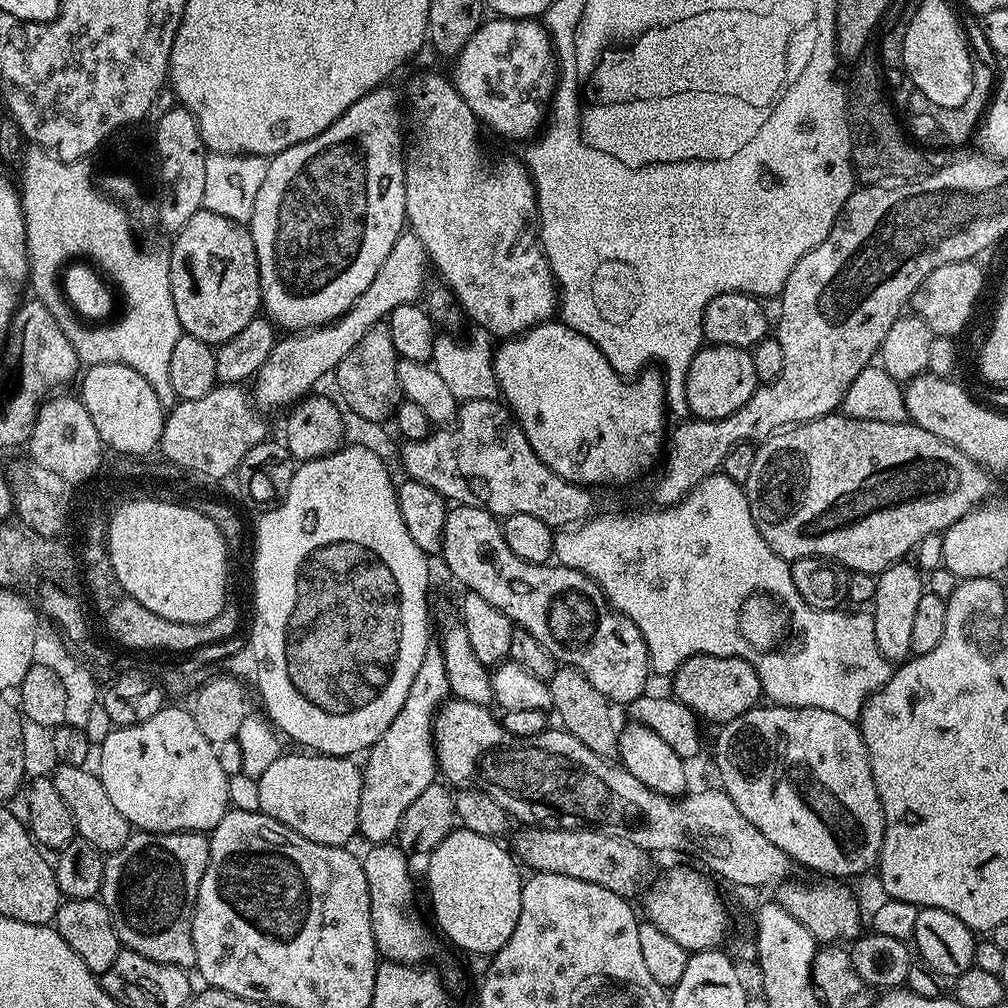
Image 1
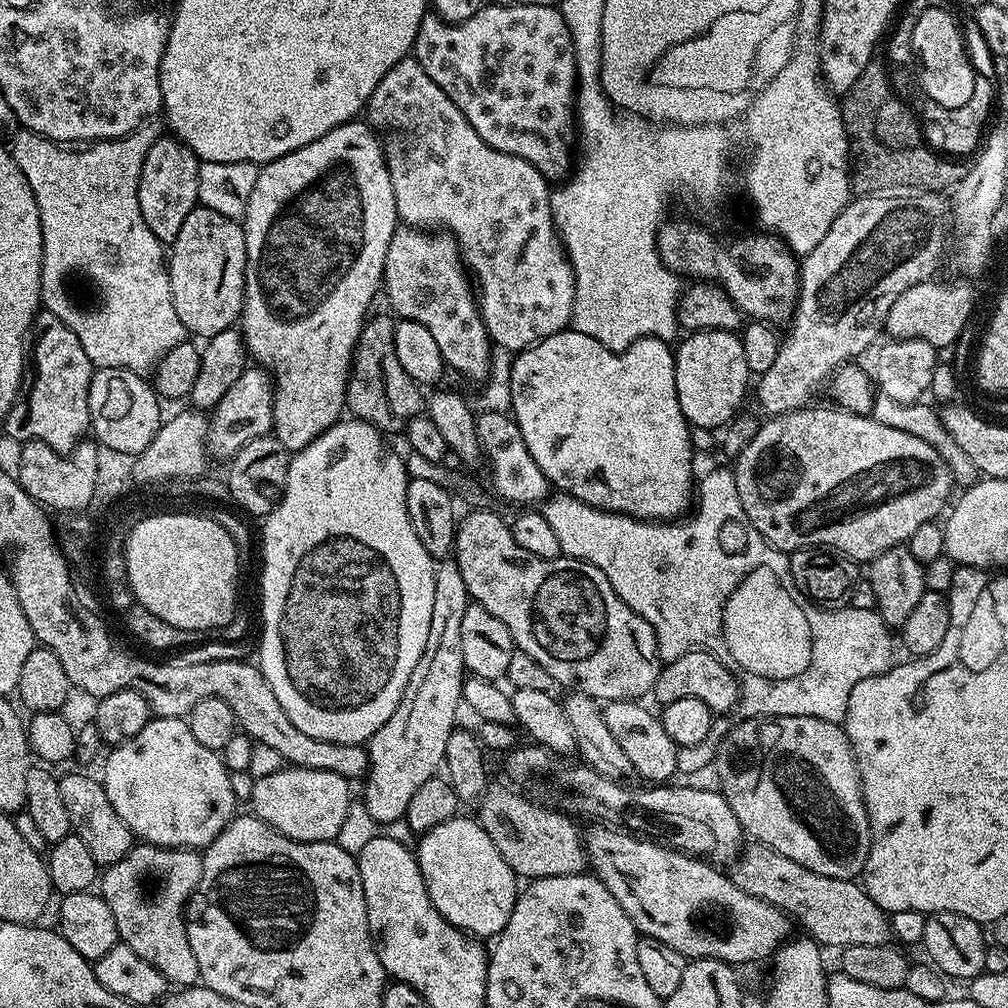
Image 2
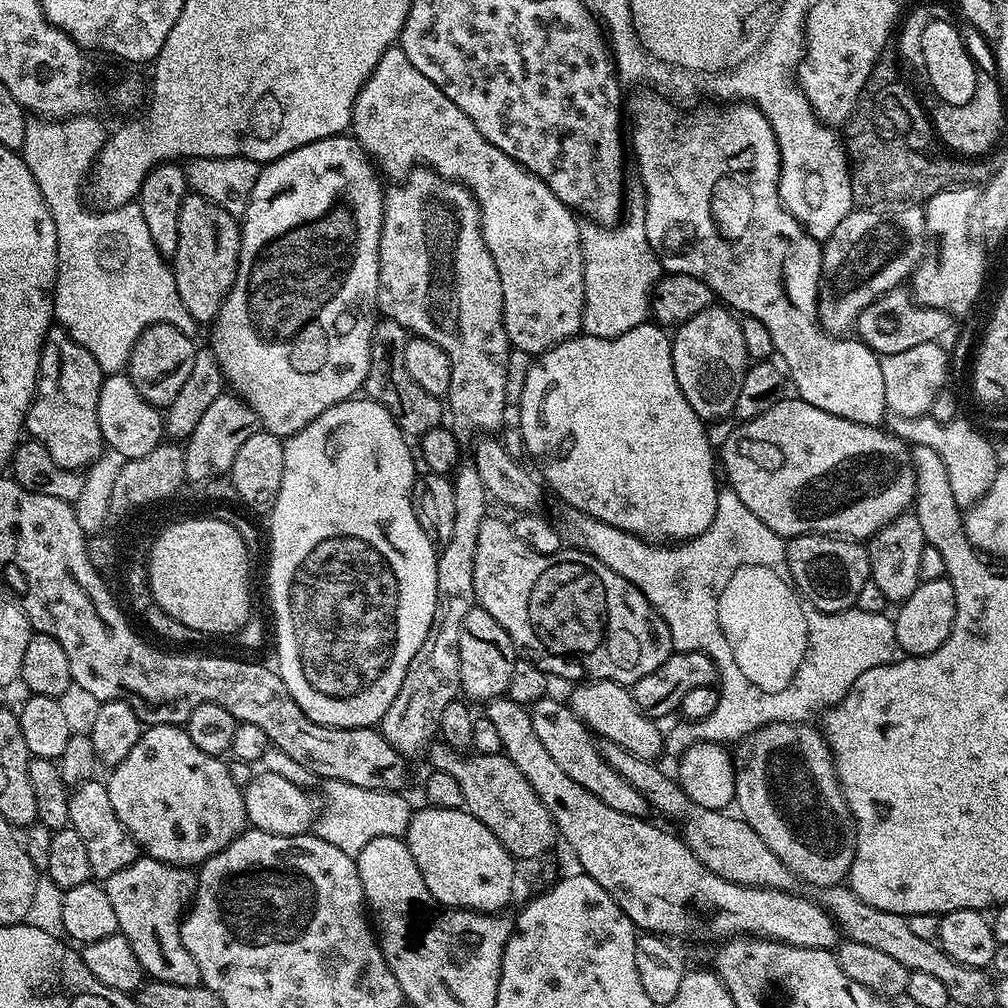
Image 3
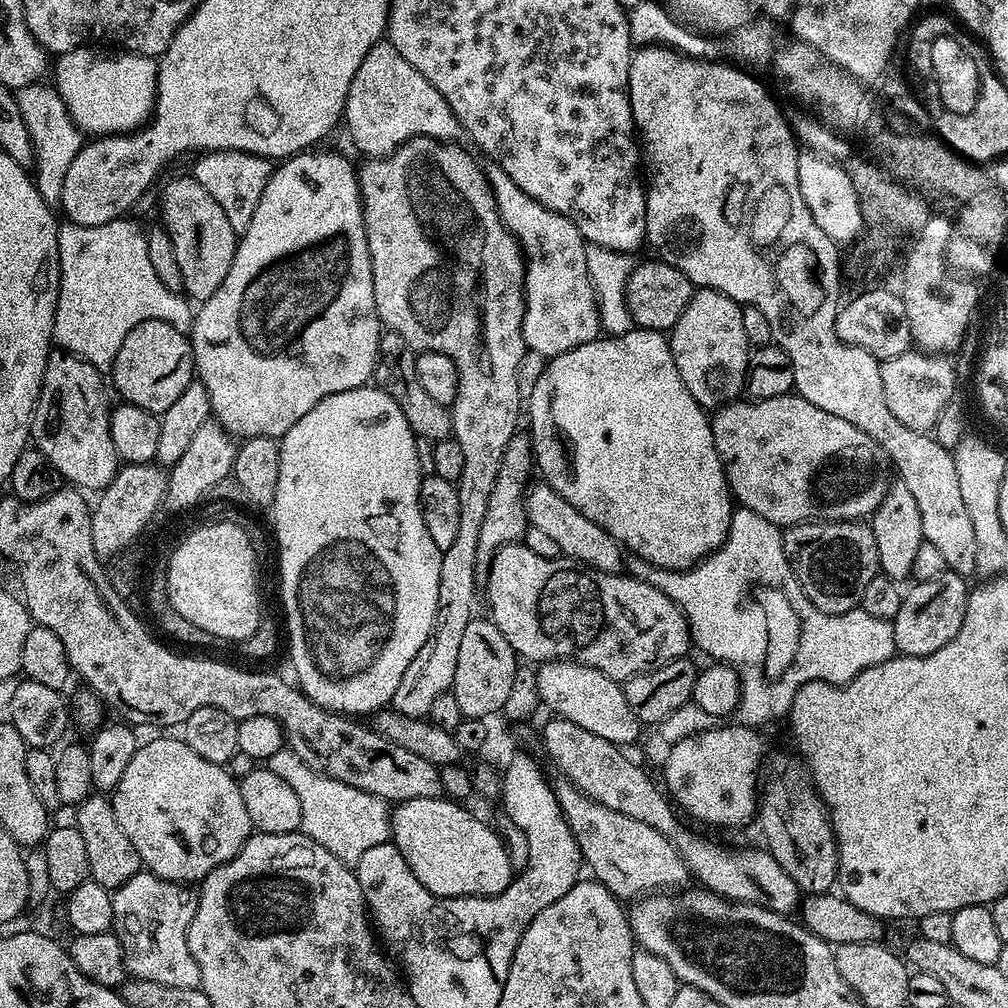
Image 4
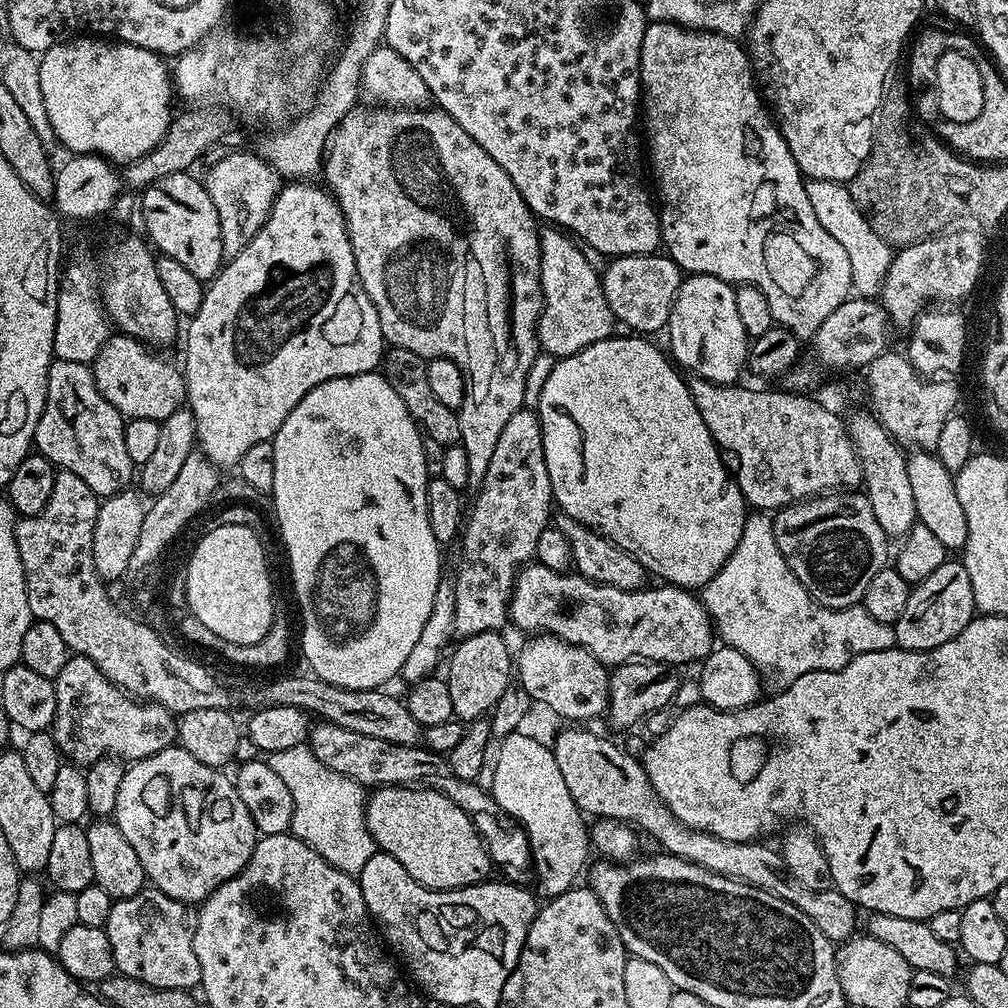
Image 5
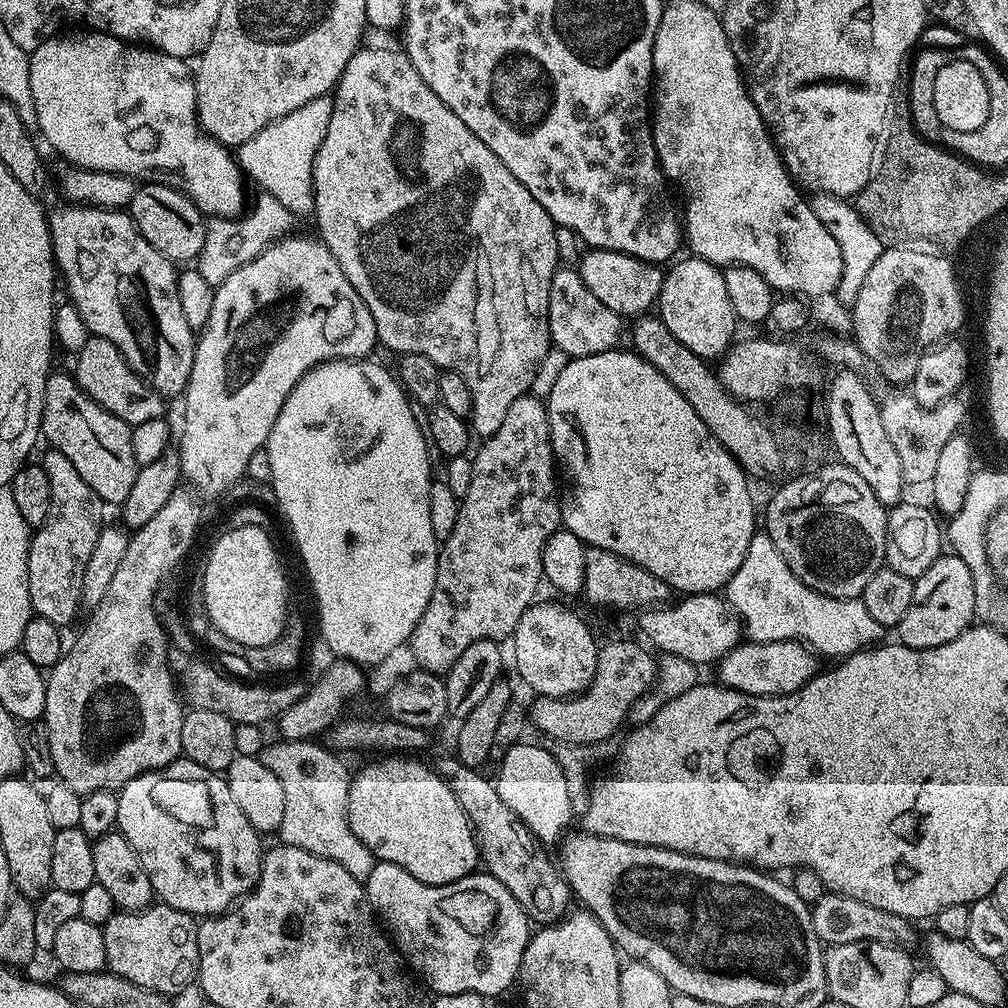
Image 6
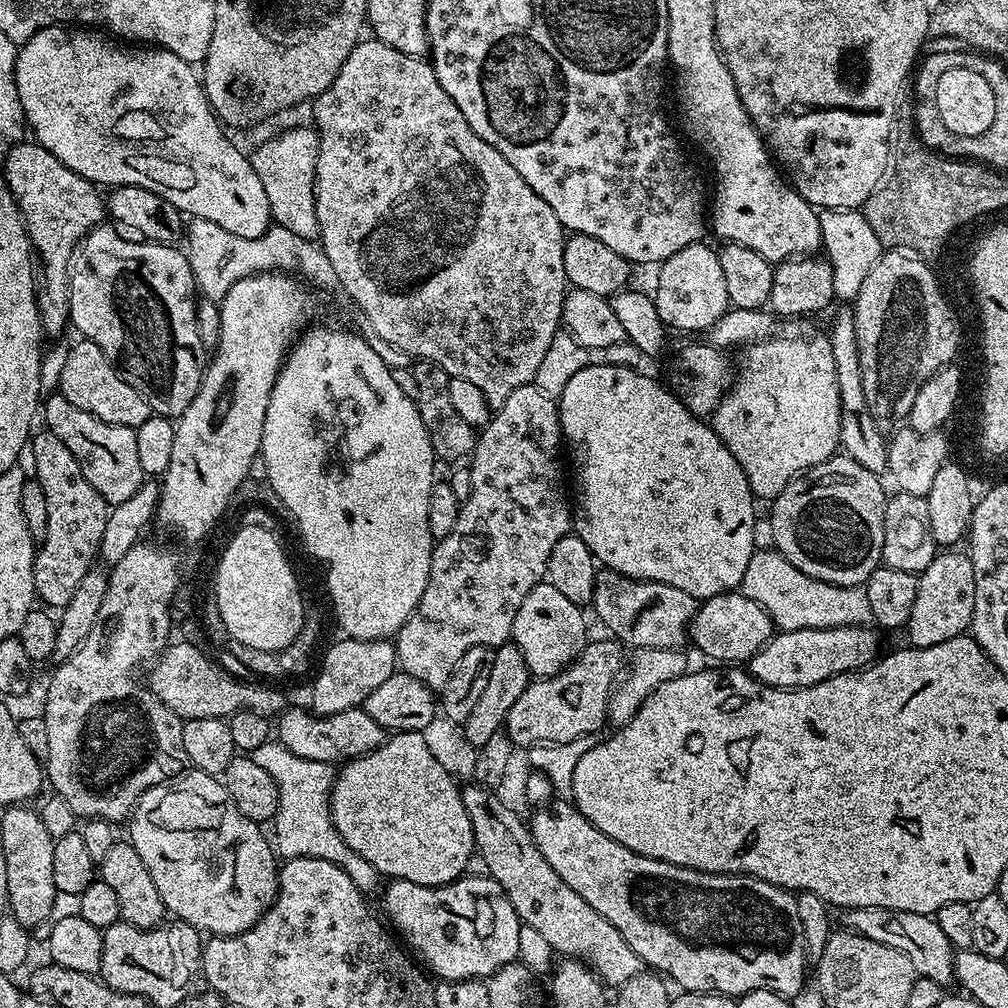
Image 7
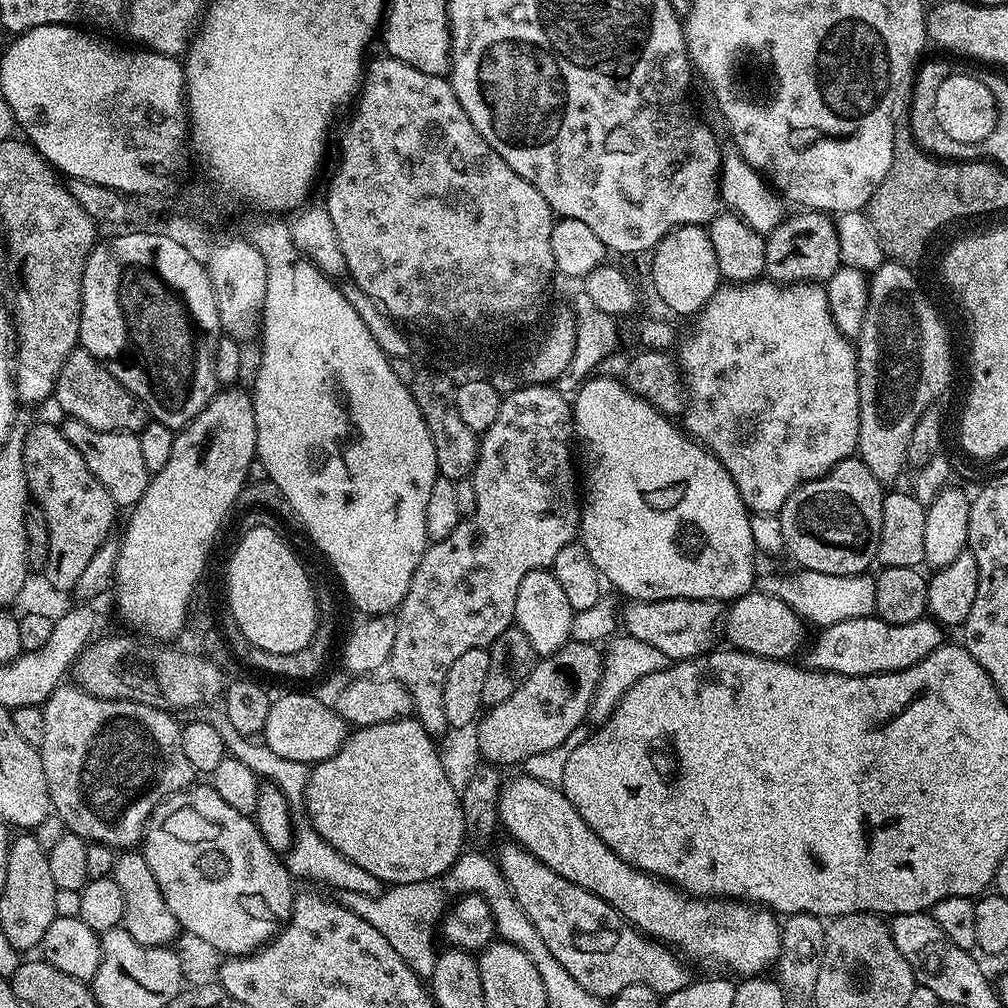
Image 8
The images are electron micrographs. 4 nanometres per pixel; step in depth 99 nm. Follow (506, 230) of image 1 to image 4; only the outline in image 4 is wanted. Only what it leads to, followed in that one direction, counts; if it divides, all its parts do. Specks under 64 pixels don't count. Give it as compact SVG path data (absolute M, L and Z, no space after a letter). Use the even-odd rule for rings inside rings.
M387 40L376 43L358 66L354 82L350 82L342 120L345 125L348 123L353 146L368 158L388 156L399 144L415 136L452 142L462 132L460 120L450 110L446 98ZM492 166L486 175L500 221L518 241L526 257L522 318L525 349L551 358L597 339L602 332L598 302L586 270L588 244L578 226L574 226L570 218L542 206L542 202L534 202L526 190L518 190L506 170Z

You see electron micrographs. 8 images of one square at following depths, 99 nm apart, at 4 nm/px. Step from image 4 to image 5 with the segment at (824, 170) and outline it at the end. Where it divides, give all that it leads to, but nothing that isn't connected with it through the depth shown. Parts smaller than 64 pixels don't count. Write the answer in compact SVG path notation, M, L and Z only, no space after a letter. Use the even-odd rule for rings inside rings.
M808 180L805 183L806 198L810 198L810 207L814 210L814 215L818 217L818 222L822 222L822 227L826 229L826 234L831 234L837 242L842 245L842 250L846 250L846 258L850 258L850 274L852 283L857 289L864 288L868 284L869 293L879 293L884 285L886 270L890 268L890 262L894 255L892 245L888 244L866 222L862 210L854 206L854 198L848 192L845 185L838 182L826 182L825 180Z

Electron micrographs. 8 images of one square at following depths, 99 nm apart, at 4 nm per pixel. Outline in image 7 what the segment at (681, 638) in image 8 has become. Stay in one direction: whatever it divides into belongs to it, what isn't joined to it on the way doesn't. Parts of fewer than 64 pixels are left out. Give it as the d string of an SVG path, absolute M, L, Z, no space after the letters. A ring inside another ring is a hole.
M607 570L597 571L594 582L594 594L590 605L591 611L596 611L596 616L609 628L611 635L621 645L629 649L657 648L658 650L680 650L689 643L690 625L698 607L698 601L686 590L678 590L678 586L666 586L662 582L653 580L635 580L617 572Z

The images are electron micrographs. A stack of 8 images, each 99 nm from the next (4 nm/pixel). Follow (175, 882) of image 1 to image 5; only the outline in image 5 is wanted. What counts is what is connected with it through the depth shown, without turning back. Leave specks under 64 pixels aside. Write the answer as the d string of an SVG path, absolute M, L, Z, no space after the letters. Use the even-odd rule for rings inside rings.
M146 886L130 898L115 901L110 910L110 918L104 924L103 929L110 938L110 950L114 950L116 972L122 976L138 978L138 982L146 982L150 986L159 988L195 989L200 982L198 954L194 954L194 930L197 915L195 907L170 898L151 886Z

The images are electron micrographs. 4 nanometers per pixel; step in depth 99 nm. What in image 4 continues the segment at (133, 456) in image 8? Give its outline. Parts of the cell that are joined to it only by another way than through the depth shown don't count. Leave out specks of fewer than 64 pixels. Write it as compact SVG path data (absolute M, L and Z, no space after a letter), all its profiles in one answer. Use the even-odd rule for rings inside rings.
M63 350L49 351L40 397L32 415L30 440L36 451L42 453L56 467L61 477L69 485L80 490L89 490L88 488L102 490L122 467L120 455L114 450L114 438L110 438L112 414L107 391L109 392L109 389L106 387L105 377L90 362Z

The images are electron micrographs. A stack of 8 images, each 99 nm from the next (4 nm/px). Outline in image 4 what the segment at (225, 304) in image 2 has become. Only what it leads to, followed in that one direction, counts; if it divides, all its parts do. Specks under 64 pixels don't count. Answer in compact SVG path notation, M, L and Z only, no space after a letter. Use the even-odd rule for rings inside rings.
M191 174L174 177L160 196L159 223L168 231L170 242L174 242L174 258L178 258L178 270L182 270L184 292L193 301L210 298L210 294L222 286L222 278L230 274L238 239L232 221L222 206L210 198L206 186L198 183Z

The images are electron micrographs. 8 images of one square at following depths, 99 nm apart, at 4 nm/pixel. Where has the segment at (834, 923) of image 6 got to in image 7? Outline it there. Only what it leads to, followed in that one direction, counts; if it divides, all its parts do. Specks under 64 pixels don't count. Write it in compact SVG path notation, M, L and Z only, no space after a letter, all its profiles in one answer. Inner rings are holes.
M858 906L849 908L843 913L843 927L856 932L862 938L870 938L870 942L878 942L882 946L890 946L910 958L917 976L930 978L930 982L951 985L956 979L954 962L956 957L952 944L942 934L942 926L932 916L914 914L910 910L890 910L886 906Z

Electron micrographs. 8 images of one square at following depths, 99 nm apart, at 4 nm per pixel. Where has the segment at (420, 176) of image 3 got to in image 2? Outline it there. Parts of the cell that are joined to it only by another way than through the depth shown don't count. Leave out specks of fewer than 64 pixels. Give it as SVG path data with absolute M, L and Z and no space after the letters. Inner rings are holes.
M411 226L397 227L395 234L390 238L390 250L386 250L382 292L383 295L388 295L388 304L393 308L391 311L399 319L422 322L422 326L430 330L430 335L438 341L438 350L442 350L445 365L451 371L453 368L454 371L461 372L468 380L484 382L487 379L494 345L488 339L473 281L470 279L464 258L460 255L460 245L452 233L443 230L428 231Z

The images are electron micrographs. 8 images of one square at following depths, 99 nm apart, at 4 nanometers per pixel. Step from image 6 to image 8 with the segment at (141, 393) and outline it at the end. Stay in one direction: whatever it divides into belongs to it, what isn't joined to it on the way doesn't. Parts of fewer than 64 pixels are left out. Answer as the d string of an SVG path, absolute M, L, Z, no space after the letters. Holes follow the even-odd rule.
M79 346L70 354L70 358L66 358L58 374L54 404L65 412L65 417L86 422L86 426L103 432L139 433L150 419L147 408L114 378L114 374Z

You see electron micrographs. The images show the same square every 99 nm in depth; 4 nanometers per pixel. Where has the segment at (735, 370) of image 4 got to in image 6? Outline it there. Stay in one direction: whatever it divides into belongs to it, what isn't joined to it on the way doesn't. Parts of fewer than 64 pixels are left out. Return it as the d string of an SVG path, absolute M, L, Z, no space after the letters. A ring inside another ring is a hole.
M689 255L687 259L677 259L665 271L658 301L658 319L682 346L686 346L686 350L711 361L723 356L732 347L738 321L726 294L723 271L697 256Z

